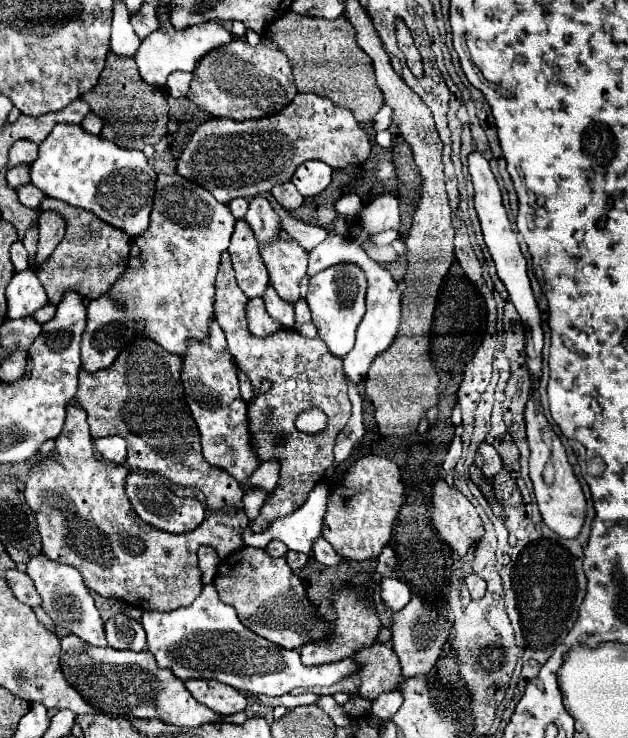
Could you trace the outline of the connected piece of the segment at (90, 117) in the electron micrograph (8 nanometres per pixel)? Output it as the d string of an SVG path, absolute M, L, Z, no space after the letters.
M89 112L89 114L83 118L81 128L83 128L85 132L89 132L89 134L99 134L99 132L101 132L101 128L103 128L103 120L101 120L97 114Z

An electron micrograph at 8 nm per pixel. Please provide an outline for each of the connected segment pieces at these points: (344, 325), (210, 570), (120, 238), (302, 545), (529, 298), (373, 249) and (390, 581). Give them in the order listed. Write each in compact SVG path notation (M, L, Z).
M337 264L309 278L305 300L309 304L313 324L317 326L319 338L327 344L327 350L337 358L343 358L355 344L355 330L365 312L365 290L365 274L355 264Z
M202 545L198 550L198 566L201 570L201 582L207 586L213 582L213 576L217 572L217 564L219 564L219 556L211 546Z
M45 198L41 202L41 210L53 210L61 214L61 218L67 224L65 238L37 269L37 276L45 286L49 302L57 306L67 290L79 292L85 300L93 300L101 294L107 294L115 280L119 280L119 276L127 270L131 238L123 230L109 226L95 214L81 208L73 208L67 202L55 198Z
M321 482L314 487L314 489L307 496L307 500L297 508L297 512L291 512L279 520L273 520L271 522L271 528L267 528L267 532L251 532L249 528L243 528L241 536L243 536L243 542L247 546L255 546L255 548L265 548L271 540L281 540L287 544L289 550L295 550L295 552L303 552L307 556L311 556L311 542L315 538L321 536L321 528L323 528L323 512L325 512L325 504L327 504L327 498L329 496L329 490L331 487Z
M471 152L467 162L469 162L471 180L473 180L473 186L475 186L475 210L477 210L479 220L481 220L481 230L483 230L485 244L487 244L487 248L491 252L493 262L495 262L497 276L503 280L503 284L505 284L505 288L509 292L509 300L517 308L517 312L523 318L525 326L529 326L529 330L541 328L541 312L537 308L537 302L535 302L535 296L533 296L533 290L531 290L531 284L529 284L527 260L521 254L521 248L519 248L515 232L511 230L507 212L505 212L503 202L501 202L501 190L497 186L497 180L495 180L491 168L489 168L489 162L479 152Z
M369 238L361 244L361 248L367 252L367 256L371 256L375 262L395 262L395 258L397 258L397 254L395 254L395 250L391 248L391 246L377 246L377 244L373 244Z
M383 578L381 580L381 598L391 610L401 610L407 606L411 598L411 590L399 578Z

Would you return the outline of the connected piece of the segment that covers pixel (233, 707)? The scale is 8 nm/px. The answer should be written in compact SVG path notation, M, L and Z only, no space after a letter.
M185 680L185 686L197 702L205 704L221 716L241 712L247 706L247 698L239 690L225 686L217 680Z

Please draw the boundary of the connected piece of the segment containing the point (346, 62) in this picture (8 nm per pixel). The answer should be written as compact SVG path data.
M287 12L267 28L267 38L273 40L289 58L299 92L313 92L317 96L329 98L333 104L351 110L357 122L371 122L385 104L383 92L375 84L371 58L363 52L363 48L359 48L355 40L355 28L345 16L339 16L337 20L325 20Z

